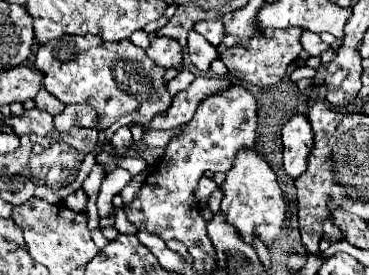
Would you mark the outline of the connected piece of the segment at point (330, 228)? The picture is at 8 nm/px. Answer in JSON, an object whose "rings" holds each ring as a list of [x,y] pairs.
{"rings":[[[325,219],[323,221],[323,239],[331,241],[331,239],[345,239],[345,235],[341,233],[341,229],[337,229],[337,225],[333,223],[333,219]]]}

